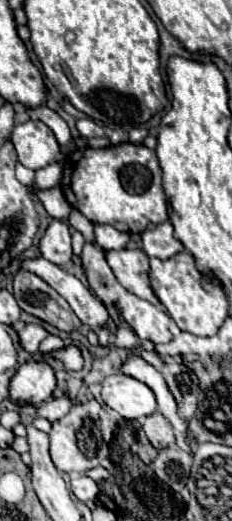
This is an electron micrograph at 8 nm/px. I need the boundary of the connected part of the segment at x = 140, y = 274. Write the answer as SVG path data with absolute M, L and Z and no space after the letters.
M138 248L106 250L106 260L108 260L108 266L112 268L116 280L120 280L120 284L128 292L132 292L152 304L158 304L158 298L152 292L150 282L148 282L148 270L150 270L148 256L142 250L138 250Z

